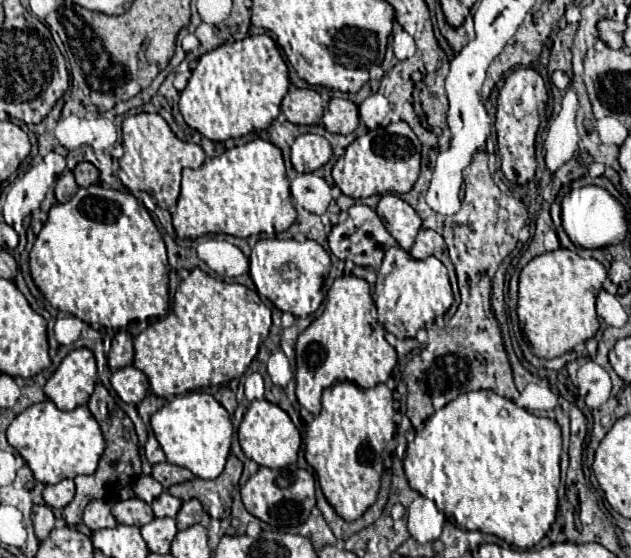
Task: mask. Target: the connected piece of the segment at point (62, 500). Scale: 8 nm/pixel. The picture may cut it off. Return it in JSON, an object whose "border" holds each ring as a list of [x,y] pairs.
{"border":[[[61,480],[59,484],[45,486],[43,490],[43,500],[51,508],[65,508],[75,496],[75,484],[73,480]]]}

